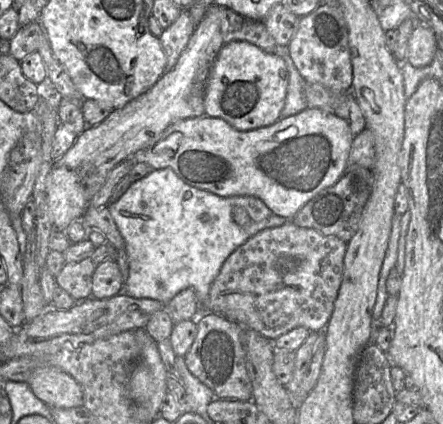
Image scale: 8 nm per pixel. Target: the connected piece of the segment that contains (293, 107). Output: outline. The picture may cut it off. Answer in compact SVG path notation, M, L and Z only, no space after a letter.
M287 46L280 47L279 55L283 57L289 73L285 106L281 112L281 118L286 118L307 109L308 105L304 93L305 80L296 68Z

